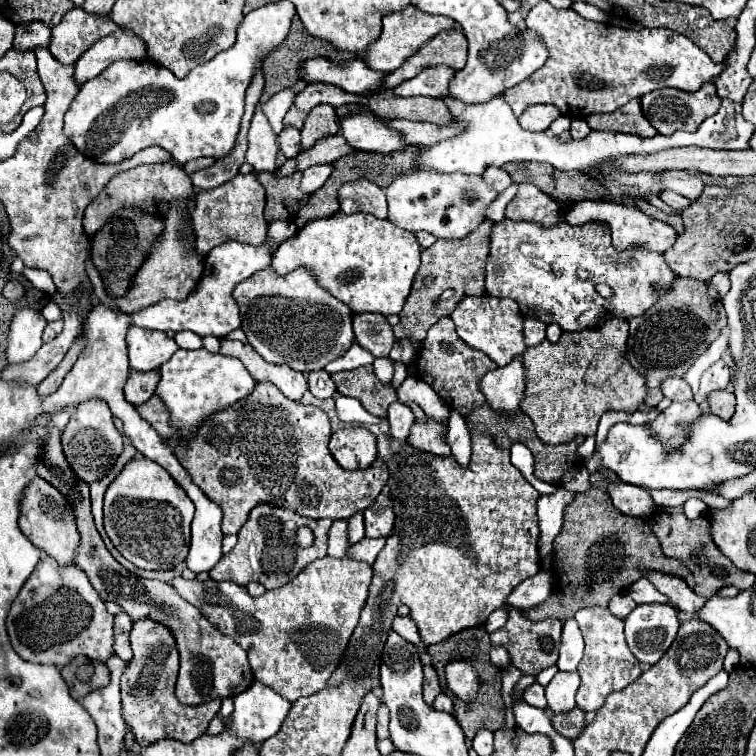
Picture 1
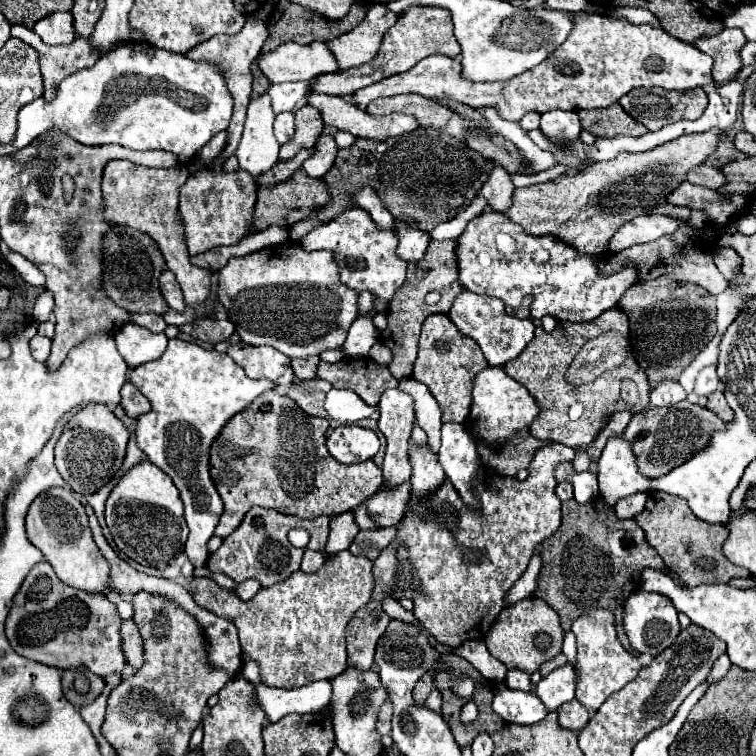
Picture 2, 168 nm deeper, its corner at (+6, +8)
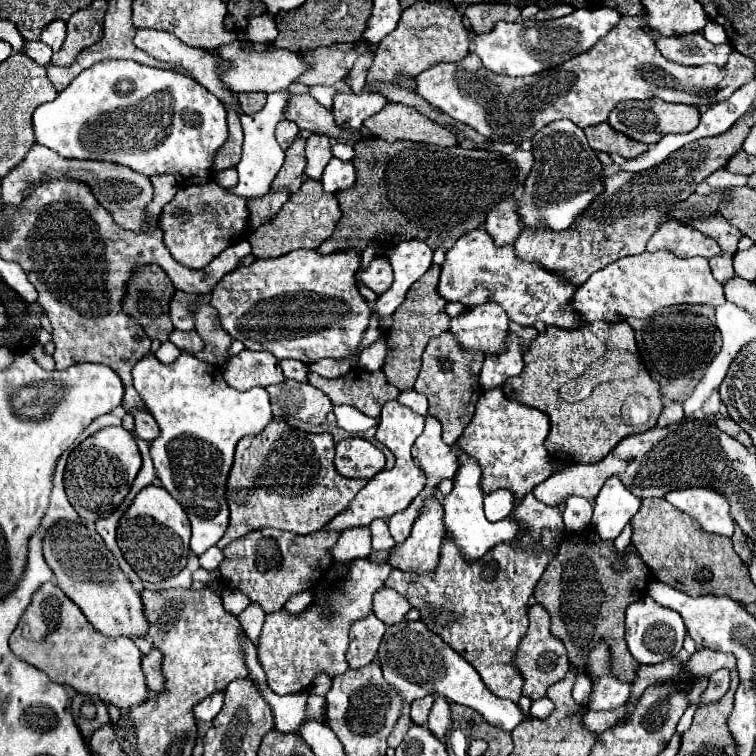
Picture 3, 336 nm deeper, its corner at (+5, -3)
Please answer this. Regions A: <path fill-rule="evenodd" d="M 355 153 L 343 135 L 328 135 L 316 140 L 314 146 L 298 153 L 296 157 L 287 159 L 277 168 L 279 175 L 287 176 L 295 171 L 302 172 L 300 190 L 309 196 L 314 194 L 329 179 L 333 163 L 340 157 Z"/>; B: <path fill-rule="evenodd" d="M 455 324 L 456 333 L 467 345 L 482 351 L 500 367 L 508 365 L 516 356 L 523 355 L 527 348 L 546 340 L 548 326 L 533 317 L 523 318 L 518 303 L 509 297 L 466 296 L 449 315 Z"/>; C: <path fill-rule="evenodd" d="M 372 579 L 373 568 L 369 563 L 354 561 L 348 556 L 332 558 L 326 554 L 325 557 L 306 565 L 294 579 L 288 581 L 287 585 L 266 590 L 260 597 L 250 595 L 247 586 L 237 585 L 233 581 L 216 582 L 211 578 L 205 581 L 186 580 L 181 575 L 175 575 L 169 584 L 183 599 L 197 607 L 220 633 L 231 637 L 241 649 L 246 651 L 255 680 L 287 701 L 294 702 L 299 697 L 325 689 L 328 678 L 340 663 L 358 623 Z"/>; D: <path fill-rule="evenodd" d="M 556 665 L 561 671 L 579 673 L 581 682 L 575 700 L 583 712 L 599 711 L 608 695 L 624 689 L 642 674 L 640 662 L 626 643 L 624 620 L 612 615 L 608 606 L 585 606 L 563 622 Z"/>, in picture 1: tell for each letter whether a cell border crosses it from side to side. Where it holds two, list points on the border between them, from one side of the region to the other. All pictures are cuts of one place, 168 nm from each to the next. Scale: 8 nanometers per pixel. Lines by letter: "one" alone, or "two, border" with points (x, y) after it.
A: two, border (332, 164), (313, 164), (301, 171)
B: two, border (524, 318), (521, 324), (524, 337), (523, 343), (527, 347)
C: one
D: two, border (574, 617), (584, 642), (577, 670)

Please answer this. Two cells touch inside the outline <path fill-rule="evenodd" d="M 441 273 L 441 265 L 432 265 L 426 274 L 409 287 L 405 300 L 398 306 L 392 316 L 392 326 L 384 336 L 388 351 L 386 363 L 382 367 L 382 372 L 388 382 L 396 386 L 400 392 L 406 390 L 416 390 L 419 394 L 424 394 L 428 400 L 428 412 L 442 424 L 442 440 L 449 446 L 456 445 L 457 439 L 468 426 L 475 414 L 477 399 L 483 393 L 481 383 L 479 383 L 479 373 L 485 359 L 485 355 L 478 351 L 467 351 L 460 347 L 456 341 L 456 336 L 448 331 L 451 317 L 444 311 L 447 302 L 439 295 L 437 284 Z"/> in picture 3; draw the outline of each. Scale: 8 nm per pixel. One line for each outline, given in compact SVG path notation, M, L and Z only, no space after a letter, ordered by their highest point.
M432 265L426 274L409 287L405 300L398 306L392 316L392 326L384 336L388 351L382 372L388 382L396 386L400 392L414 390L414 385L421 368L421 357L429 340L448 331L451 317L444 311L447 302L439 295L437 284L441 273L441 265Z
M450 331L431 338L423 351L414 390L427 397L428 412L442 424L442 440L449 446L456 445L457 439L473 419L477 399L483 393L479 373L484 359L484 353L460 347L456 336Z

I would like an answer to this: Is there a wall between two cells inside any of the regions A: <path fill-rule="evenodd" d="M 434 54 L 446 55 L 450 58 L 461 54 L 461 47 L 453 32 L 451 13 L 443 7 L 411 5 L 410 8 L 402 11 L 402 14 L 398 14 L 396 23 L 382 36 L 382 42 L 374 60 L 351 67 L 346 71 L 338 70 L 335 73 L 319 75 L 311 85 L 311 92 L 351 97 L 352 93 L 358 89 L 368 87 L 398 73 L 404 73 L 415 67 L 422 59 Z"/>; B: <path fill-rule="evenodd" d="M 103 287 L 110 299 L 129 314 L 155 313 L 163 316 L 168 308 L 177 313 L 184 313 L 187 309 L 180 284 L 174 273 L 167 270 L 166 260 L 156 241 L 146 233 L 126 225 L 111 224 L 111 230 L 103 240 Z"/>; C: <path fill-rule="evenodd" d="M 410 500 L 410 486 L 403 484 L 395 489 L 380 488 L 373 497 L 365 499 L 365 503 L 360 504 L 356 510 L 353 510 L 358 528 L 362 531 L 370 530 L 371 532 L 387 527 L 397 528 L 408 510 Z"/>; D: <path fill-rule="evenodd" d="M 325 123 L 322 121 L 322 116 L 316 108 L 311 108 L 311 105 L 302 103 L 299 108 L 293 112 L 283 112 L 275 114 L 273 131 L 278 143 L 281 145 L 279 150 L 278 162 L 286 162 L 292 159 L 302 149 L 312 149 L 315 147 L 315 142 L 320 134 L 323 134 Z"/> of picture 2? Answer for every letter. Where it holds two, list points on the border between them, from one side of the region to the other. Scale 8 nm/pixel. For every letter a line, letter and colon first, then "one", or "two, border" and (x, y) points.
A: one
B: two, border (166, 269), (158, 279), (158, 286), (169, 307)
C: two, border (365, 503), (370, 516), (381, 527)
D: two, border (294, 111), (293, 134), (281, 145)

